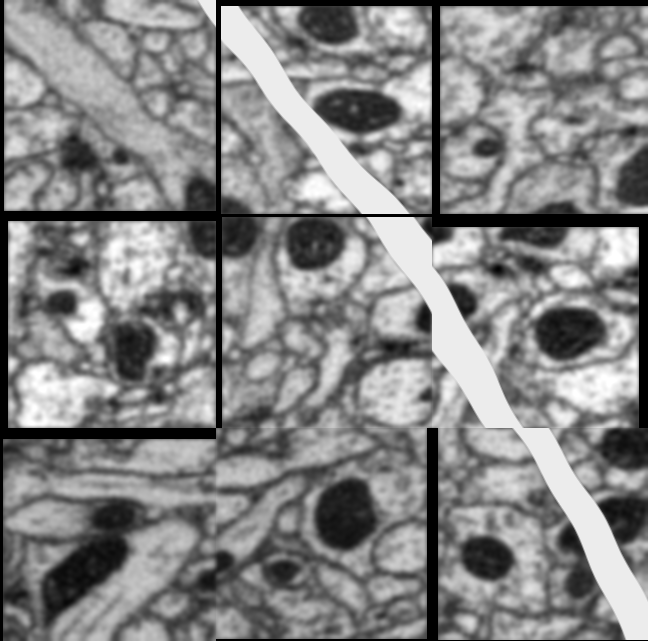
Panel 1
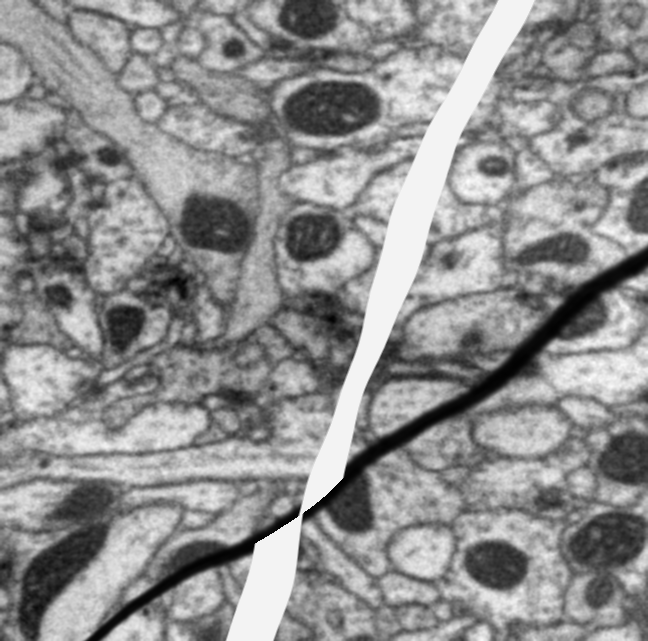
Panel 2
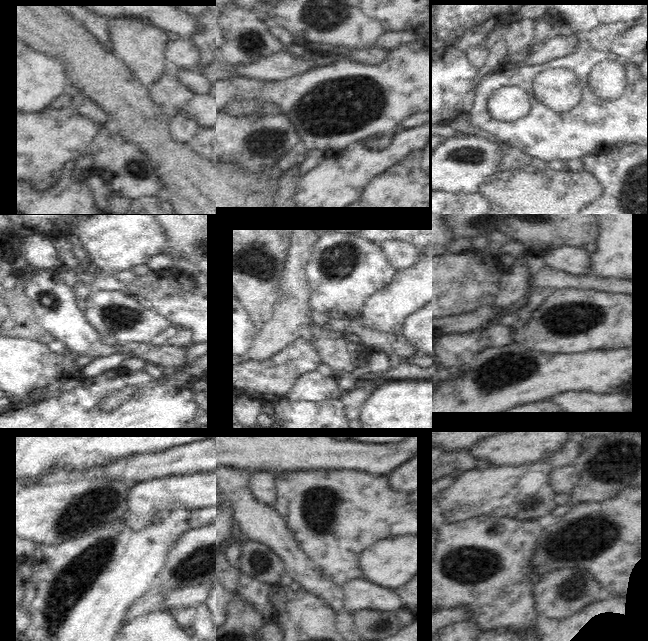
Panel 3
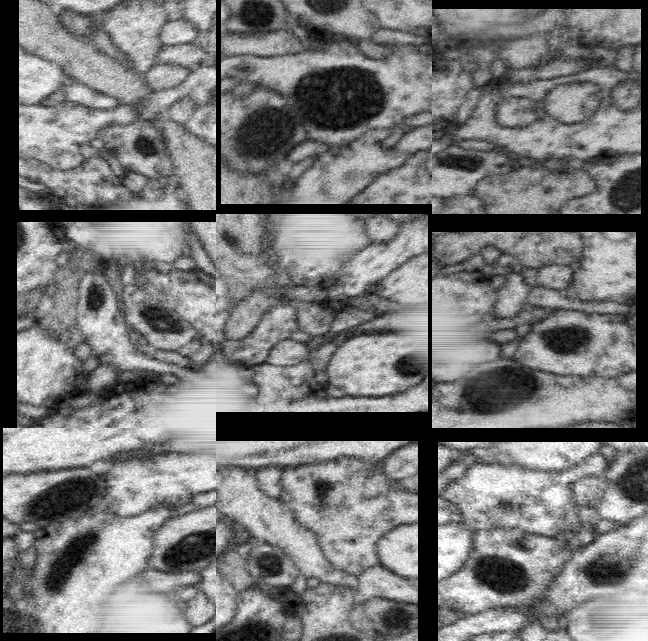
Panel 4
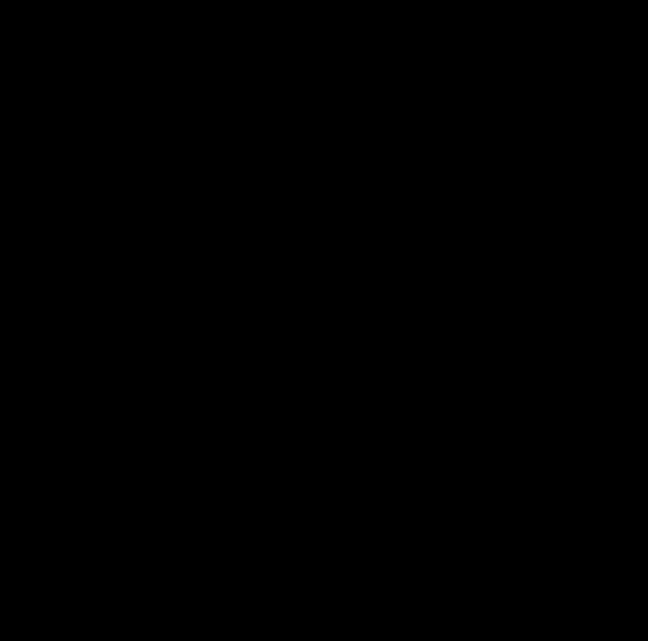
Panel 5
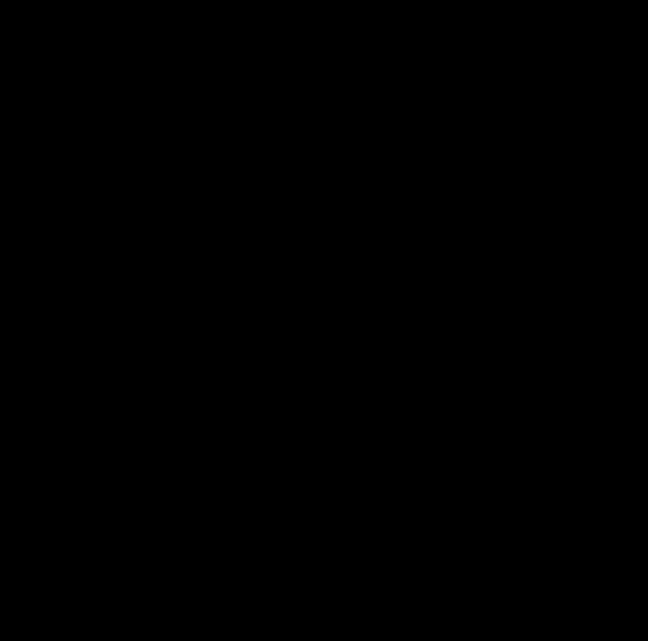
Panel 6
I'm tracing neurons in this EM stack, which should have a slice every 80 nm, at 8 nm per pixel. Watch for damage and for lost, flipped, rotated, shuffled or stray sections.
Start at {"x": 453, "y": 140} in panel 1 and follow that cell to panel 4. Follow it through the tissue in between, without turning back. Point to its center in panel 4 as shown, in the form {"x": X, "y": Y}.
{"x": 453, "y": 174}

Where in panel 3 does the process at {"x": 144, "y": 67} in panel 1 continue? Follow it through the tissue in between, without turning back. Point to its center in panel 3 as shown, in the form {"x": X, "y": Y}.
{"x": 169, "y": 93}

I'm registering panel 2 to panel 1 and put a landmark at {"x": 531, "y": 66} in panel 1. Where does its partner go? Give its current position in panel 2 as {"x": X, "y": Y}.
{"x": 535, "y": 75}

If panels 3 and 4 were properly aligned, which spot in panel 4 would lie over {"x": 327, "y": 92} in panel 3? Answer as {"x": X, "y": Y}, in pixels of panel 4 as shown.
{"x": 328, "y": 79}

